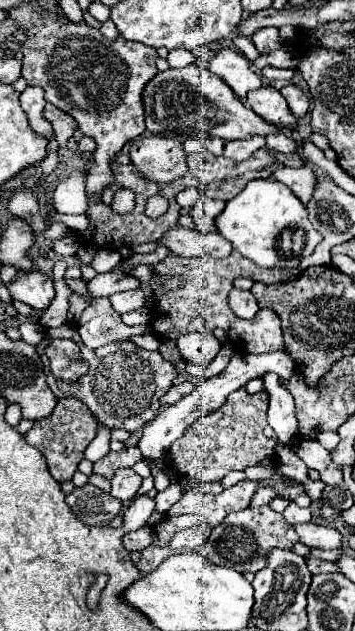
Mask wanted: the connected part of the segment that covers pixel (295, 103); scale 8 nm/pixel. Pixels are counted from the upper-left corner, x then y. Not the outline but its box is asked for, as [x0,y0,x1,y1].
[281,85,309,119]

